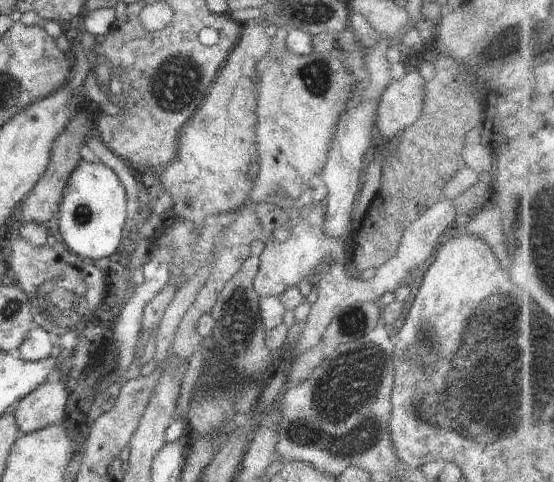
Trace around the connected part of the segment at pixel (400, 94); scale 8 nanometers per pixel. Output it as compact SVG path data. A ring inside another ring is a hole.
M417 71L406 72L405 77L392 80L383 91L374 120L374 134L397 139L397 131L413 125L423 111L423 96L428 77Z

